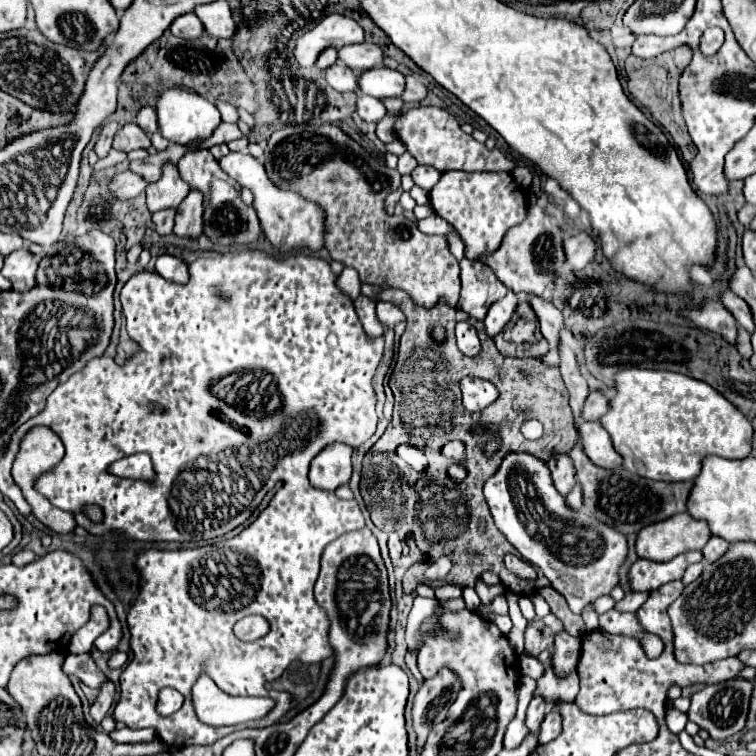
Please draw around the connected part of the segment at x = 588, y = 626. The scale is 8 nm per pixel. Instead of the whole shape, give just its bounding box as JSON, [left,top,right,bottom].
[582,606,598,634]

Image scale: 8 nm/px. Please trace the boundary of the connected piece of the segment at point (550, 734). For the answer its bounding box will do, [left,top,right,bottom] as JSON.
[538,710,562,744]

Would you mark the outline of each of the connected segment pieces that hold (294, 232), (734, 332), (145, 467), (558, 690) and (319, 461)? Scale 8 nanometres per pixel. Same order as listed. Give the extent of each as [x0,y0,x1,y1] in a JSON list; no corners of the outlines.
[[218,152,324,252],[684,300,740,346],[108,454,154,480],[534,664,580,706],[310,444,352,492]]

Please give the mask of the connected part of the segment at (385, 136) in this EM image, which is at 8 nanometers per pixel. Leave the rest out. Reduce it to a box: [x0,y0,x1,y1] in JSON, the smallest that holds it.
[376,112,400,144]

